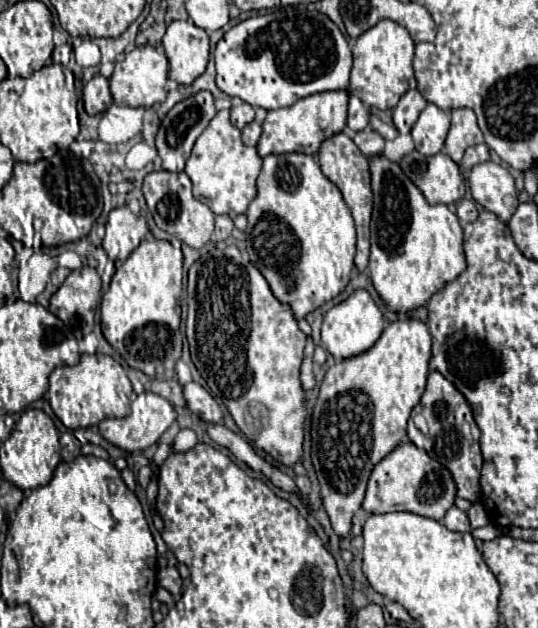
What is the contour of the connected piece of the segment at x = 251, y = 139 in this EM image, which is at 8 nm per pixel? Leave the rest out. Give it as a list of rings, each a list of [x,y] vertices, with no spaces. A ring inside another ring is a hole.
[[[256,119],[242,129],[242,141],[246,145],[256,145],[258,139],[260,139],[260,135],[262,135],[262,123],[256,121]]]

